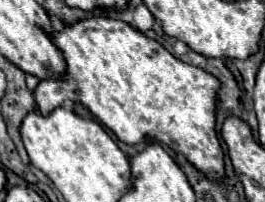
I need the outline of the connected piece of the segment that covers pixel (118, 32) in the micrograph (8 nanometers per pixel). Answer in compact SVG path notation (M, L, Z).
M113 18L81 20L63 32L53 32L53 40L67 60L67 72L59 80L41 80L35 88L35 102L43 116L65 100L81 100L121 142L139 144L149 138L183 154L209 180L225 178L223 150L215 132L215 100L221 82L213 74L185 64L159 42Z

